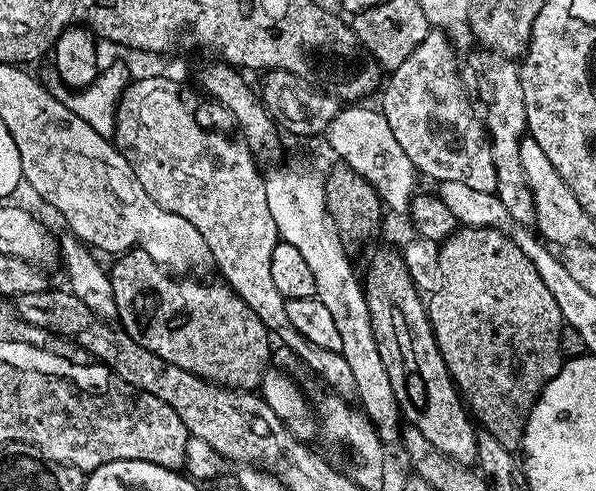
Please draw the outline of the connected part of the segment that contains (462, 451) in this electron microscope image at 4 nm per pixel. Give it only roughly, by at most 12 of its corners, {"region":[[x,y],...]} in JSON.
{"region":[[397,248],[364,288],[405,424],[473,466],[475,422]]}

